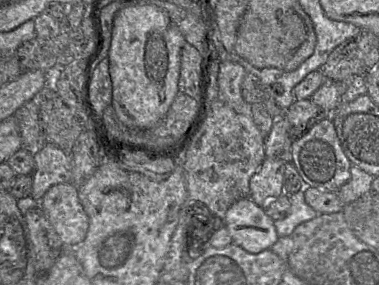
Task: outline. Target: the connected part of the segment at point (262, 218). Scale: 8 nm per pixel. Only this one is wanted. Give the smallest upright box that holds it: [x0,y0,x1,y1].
[224,198,279,254]

